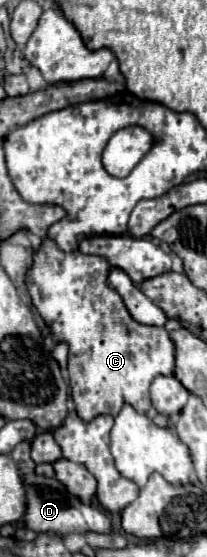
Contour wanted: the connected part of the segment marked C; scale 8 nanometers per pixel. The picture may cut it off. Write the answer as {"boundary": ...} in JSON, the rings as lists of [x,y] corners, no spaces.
{"boundary":[[[44,240],[40,252],[34,256],[34,266],[30,268],[26,280],[32,304],[36,306],[44,322],[52,328],[56,342],[66,342],[70,348],[70,388],[76,412],[82,420],[92,420],[100,414],[116,416],[124,404],[132,404],[138,412],[148,412],[148,408],[152,406],[148,392],[150,382],[158,374],[170,376],[174,372],[174,344],[170,344],[166,328],[138,324],[124,308],[120,296],[112,292],[112,288],[108,288],[108,270],[110,264],[100,256],[86,256],[82,252],[60,252],[54,240]]]}

